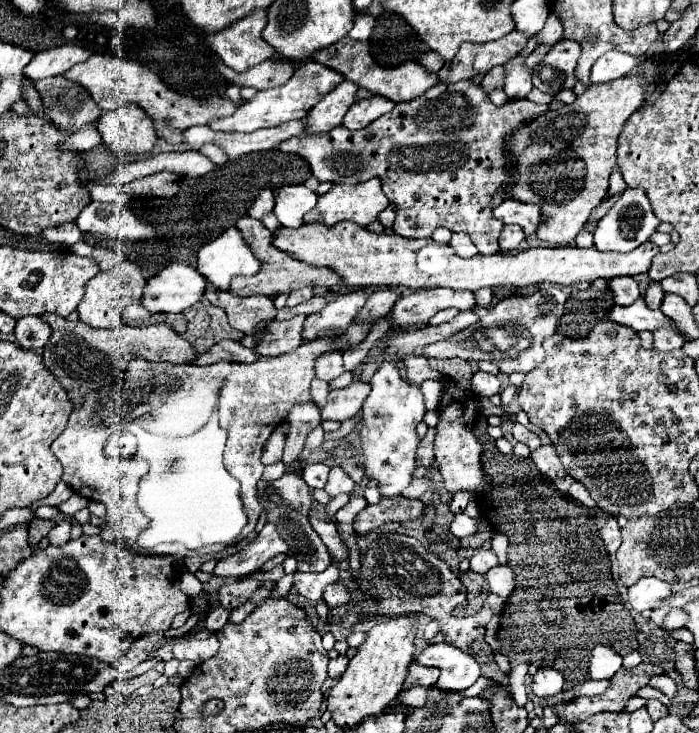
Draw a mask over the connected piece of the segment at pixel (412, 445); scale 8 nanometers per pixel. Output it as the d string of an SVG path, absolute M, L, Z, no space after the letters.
M383 362L381 368L371 378L371 394L363 402L361 422L359 422L359 446L355 450L355 460L363 468L369 480L377 482L377 490L383 498L399 496L413 480L413 470L417 468L417 448L421 438L415 426L423 420L425 404L419 386L405 382L395 364Z

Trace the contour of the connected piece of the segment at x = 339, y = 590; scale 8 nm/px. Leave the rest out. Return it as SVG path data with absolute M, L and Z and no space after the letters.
M341 582L337 584L329 584L323 592L323 598L329 606L341 606L341 604L347 604L351 600L351 594L347 594L345 586Z

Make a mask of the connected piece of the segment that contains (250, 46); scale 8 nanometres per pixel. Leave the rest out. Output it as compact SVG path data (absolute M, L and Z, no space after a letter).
M267 12L251 14L249 18L241 18L227 30L207 36L207 44L229 68L233 68L235 72L245 72L275 54L261 38L265 24Z

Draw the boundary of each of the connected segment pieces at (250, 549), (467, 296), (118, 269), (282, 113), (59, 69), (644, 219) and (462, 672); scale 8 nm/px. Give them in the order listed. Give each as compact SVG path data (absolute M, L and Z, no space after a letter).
M265 524L263 530L257 534L253 544L243 548L237 554L231 554L227 558L221 558L215 566L215 576L223 578L241 578L257 572L269 558L275 554L287 554L289 548L283 542L283 538L277 534L275 526Z
M429 288L415 290L409 296L403 296L395 302L391 310L393 326L411 326L427 324L431 316L441 310L457 308L461 312L475 308L475 294L469 290L451 290L451 288Z
M123 260L121 264L113 266L111 270L101 270L97 276L93 276L85 284L85 296L81 298L81 302L77 306L79 318L95 328L115 328L123 320L125 306L143 296L143 286L145 286L145 278L143 278L141 270L129 260Z
M307 60L295 70L293 78L285 86L279 86L275 90L257 92L257 96L249 102L243 102L233 116L219 118L219 120L211 122L209 128L221 130L221 132L255 132L259 128L271 128L271 126L285 124L289 120L299 120L307 114L307 110L311 110L327 92L331 92L343 80L345 78L341 74L337 74L335 70L323 66L315 60Z
M63 44L59 48L51 48L45 52L39 52L27 66L25 66L25 76L35 80L49 78L49 76L59 76L65 70L69 70L73 64L85 62L91 56L91 48L77 46L77 44Z
M627 188L621 198L613 204L613 208L597 222L597 228L595 228L595 246L599 250L617 250L617 252L627 252L627 250L633 250L635 246L651 240L653 244L661 246L661 252L668 252L673 248L673 243L669 243L669 234L661 234L661 232L655 232L659 220L655 218L653 210L651 210L651 204L649 204L649 198L643 194L643 190L633 190L633 188Z
M441 642L429 644L417 658L423 666L437 666L441 670L437 686L443 690L465 690L481 676L479 662L461 650Z

